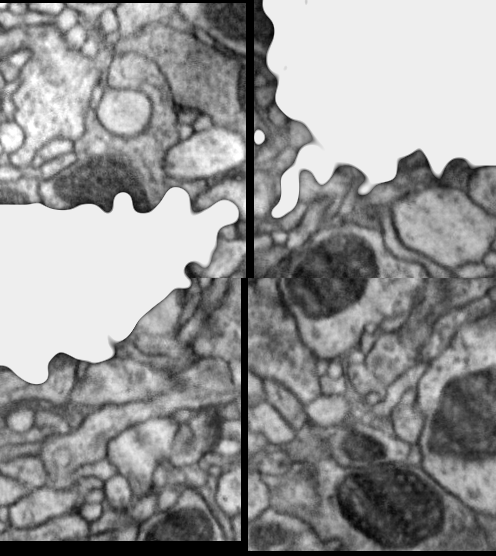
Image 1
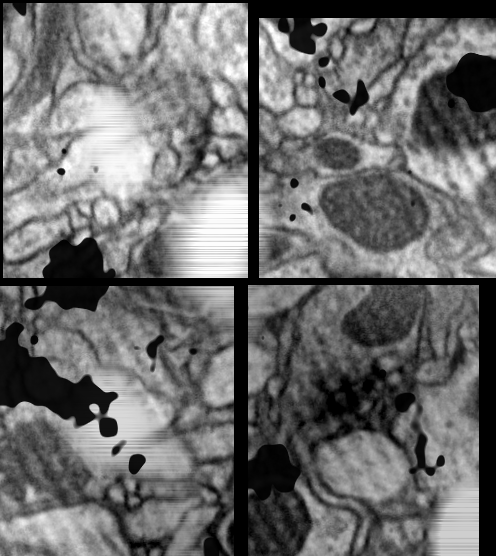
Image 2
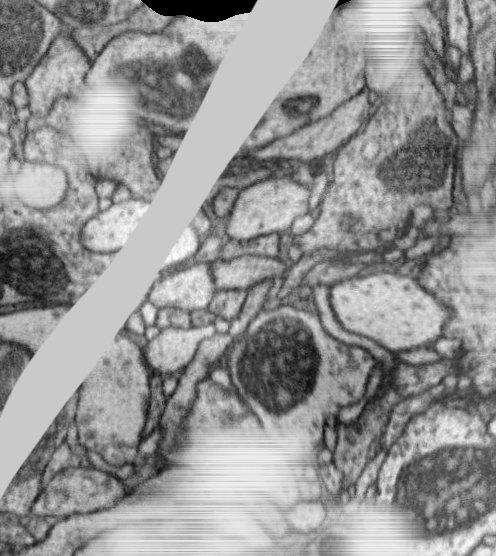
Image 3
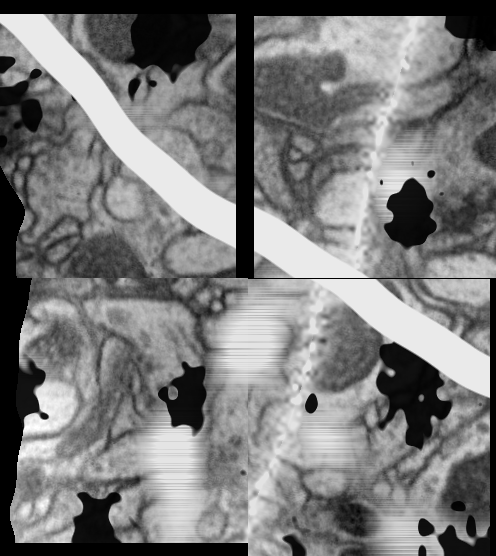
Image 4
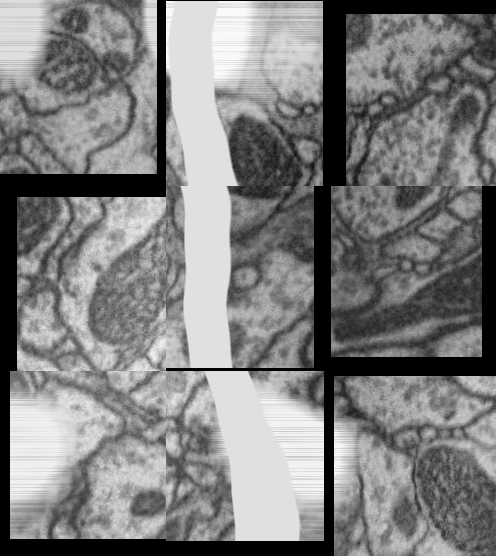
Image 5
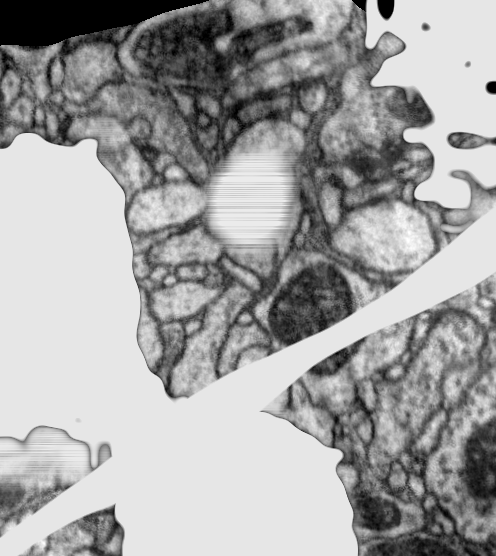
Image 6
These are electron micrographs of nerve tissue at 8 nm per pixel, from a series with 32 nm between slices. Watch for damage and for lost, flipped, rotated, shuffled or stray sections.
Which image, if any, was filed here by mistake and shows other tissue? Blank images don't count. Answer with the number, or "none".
5

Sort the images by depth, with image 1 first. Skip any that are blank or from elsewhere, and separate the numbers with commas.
1, 3, 2, 4, 6

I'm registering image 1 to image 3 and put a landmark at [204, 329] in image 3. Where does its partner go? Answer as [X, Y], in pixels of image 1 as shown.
[259, 238]

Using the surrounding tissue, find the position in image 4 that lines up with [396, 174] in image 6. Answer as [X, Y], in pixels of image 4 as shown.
[479, 225]

